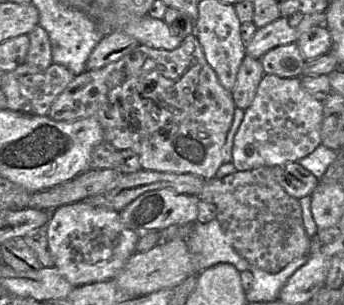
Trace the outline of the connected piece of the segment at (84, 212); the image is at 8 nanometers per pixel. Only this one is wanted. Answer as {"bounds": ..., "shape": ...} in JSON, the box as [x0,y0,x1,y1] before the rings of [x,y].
{"bounds":[46,201,141,287],"shape":[[[83,201],[53,210],[46,231],[55,268],[74,287],[113,279],[136,252],[141,237],[124,225],[119,212]]]}

